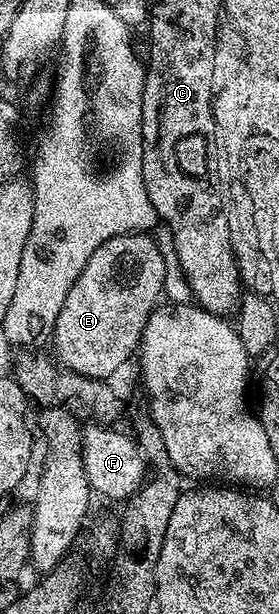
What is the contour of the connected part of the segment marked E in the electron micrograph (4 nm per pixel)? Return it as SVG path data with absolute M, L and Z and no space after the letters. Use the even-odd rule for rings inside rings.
M151 233L123 234L106 240L106 244L102 244L102 248L97 248L94 256L86 260L86 268L82 268L78 280L74 280L70 292L66 292L62 312L58 312L58 320L50 339L51 345L56 345L55 361L65 371L84 374L93 380L111 379L111 374L118 373L127 364L128 357L137 353L148 317L161 301L165 280L166 263Z

